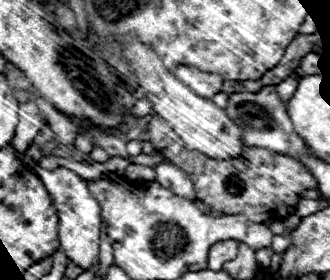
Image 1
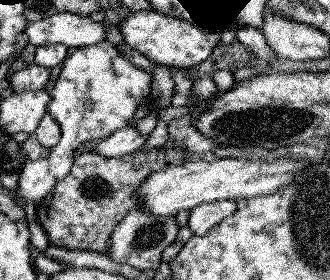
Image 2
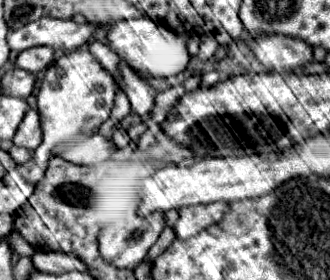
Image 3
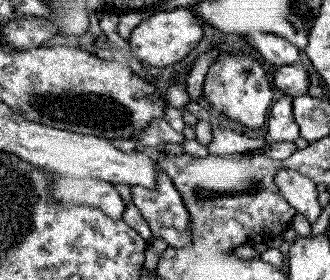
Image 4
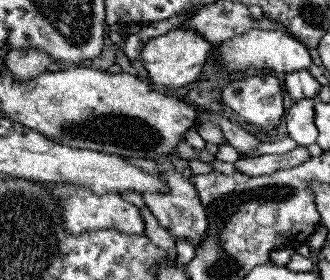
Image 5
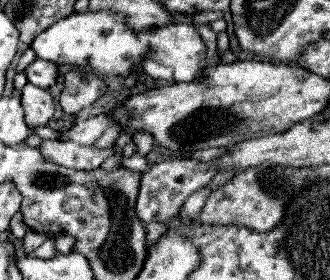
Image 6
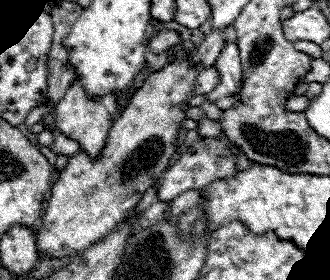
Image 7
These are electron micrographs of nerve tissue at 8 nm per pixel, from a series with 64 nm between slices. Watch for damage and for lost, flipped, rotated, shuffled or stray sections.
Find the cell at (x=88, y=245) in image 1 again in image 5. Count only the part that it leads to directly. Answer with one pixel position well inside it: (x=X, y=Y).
(x=176, y=59)

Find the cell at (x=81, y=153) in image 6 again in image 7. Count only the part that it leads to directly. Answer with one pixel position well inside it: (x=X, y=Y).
(x=228, y=63)

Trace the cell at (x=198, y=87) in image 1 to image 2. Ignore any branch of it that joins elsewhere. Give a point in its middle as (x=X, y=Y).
(x=204, y=219)

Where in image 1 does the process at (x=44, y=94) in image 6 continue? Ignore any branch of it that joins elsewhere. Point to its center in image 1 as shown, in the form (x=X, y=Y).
(x=222, y=251)

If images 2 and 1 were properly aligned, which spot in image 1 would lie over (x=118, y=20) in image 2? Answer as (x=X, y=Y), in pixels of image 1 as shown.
(x=85, y=260)

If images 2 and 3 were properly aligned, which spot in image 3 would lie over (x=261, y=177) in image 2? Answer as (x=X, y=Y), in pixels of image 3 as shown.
(x=242, y=180)

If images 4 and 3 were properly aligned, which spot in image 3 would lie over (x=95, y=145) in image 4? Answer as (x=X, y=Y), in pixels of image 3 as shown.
(x=213, y=168)

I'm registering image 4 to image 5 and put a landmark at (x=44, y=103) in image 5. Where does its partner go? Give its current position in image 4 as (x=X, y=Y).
(x=28, y=83)

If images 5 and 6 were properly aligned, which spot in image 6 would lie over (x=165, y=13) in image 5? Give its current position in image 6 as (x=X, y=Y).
(x=175, y=2)

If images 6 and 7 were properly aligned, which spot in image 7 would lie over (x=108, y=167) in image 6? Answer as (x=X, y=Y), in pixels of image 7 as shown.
(x=215, y=103)

